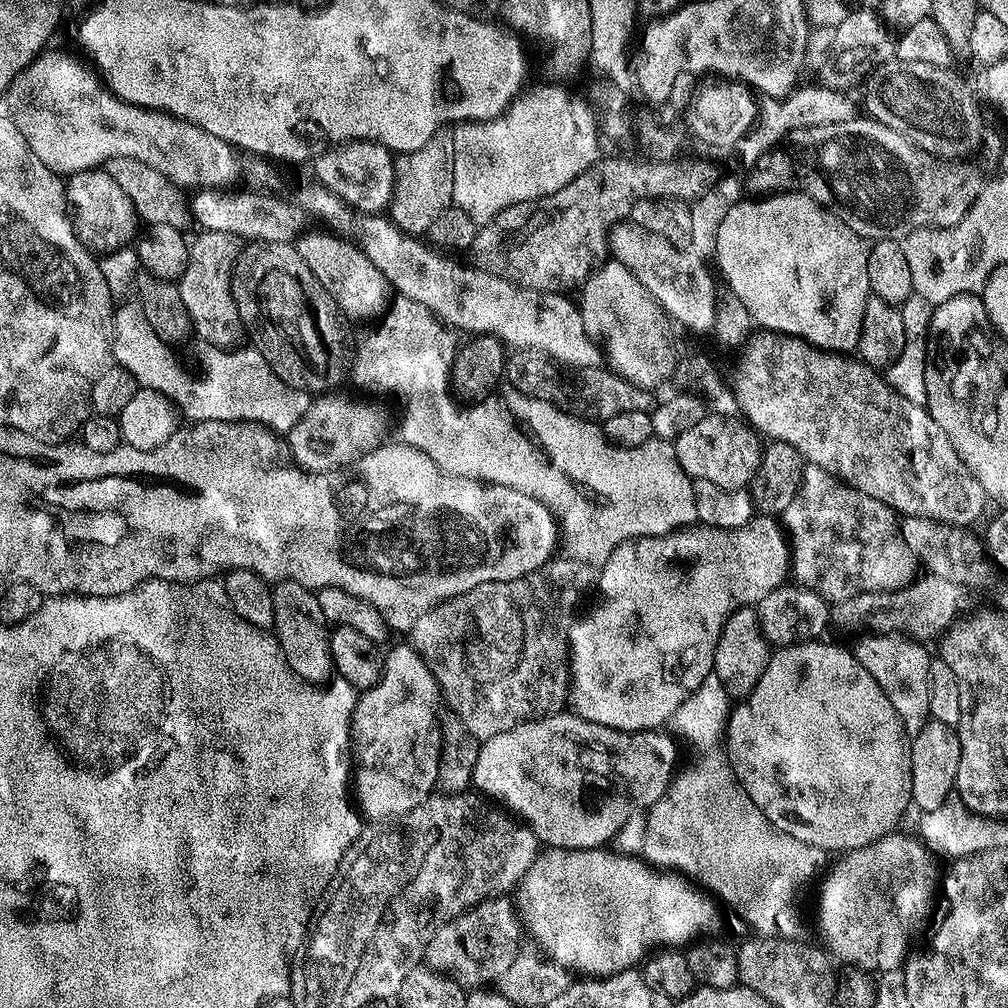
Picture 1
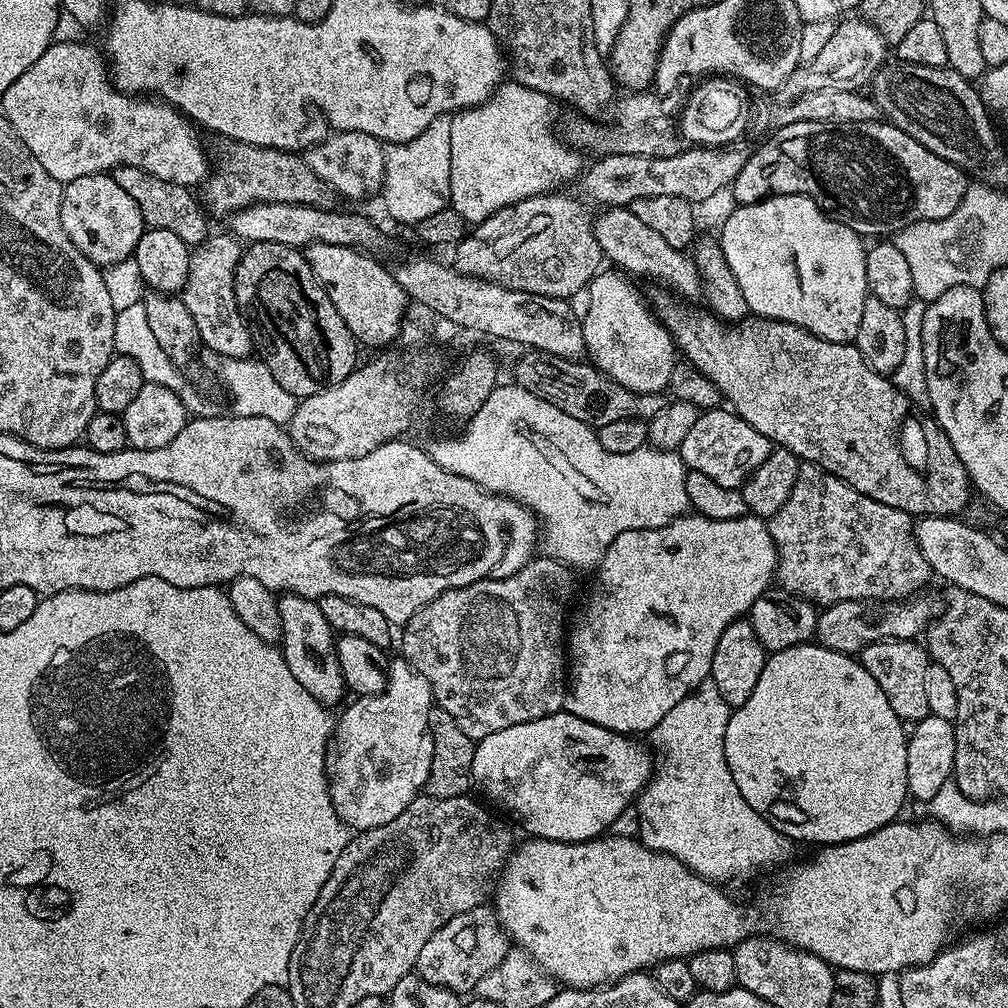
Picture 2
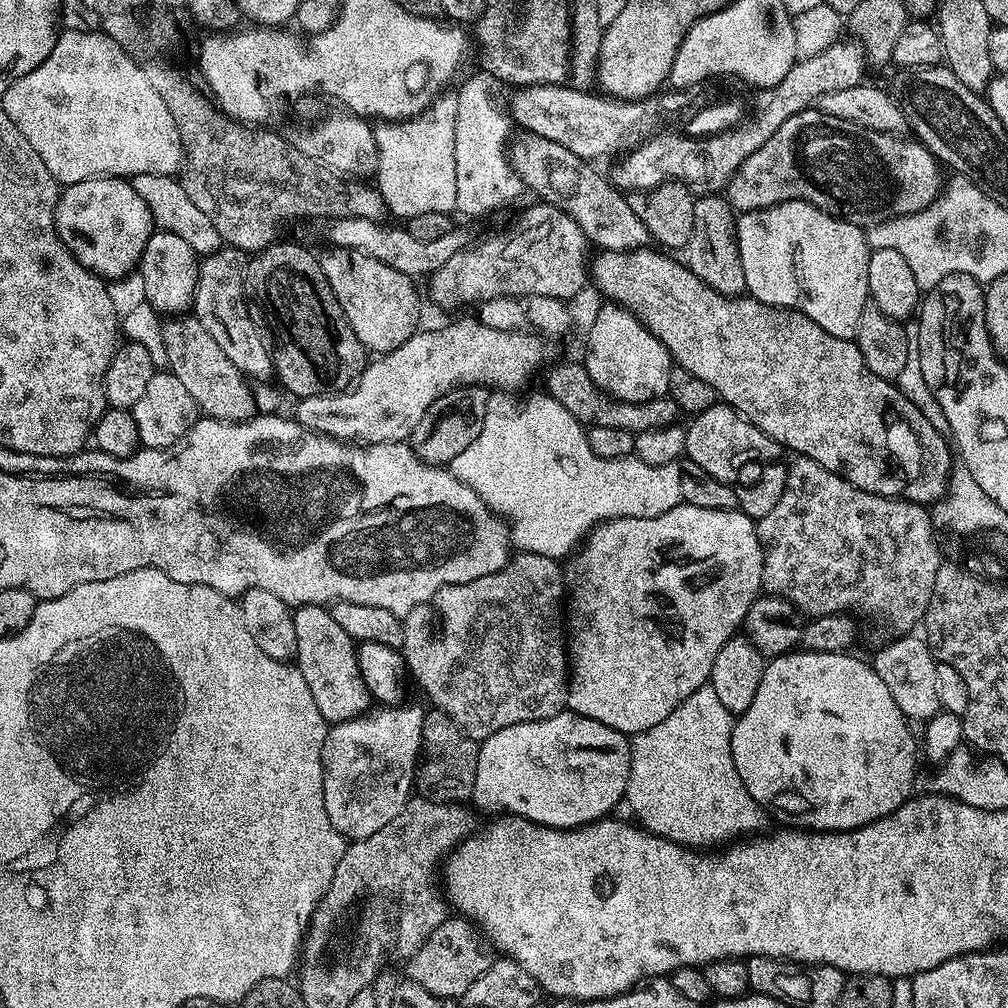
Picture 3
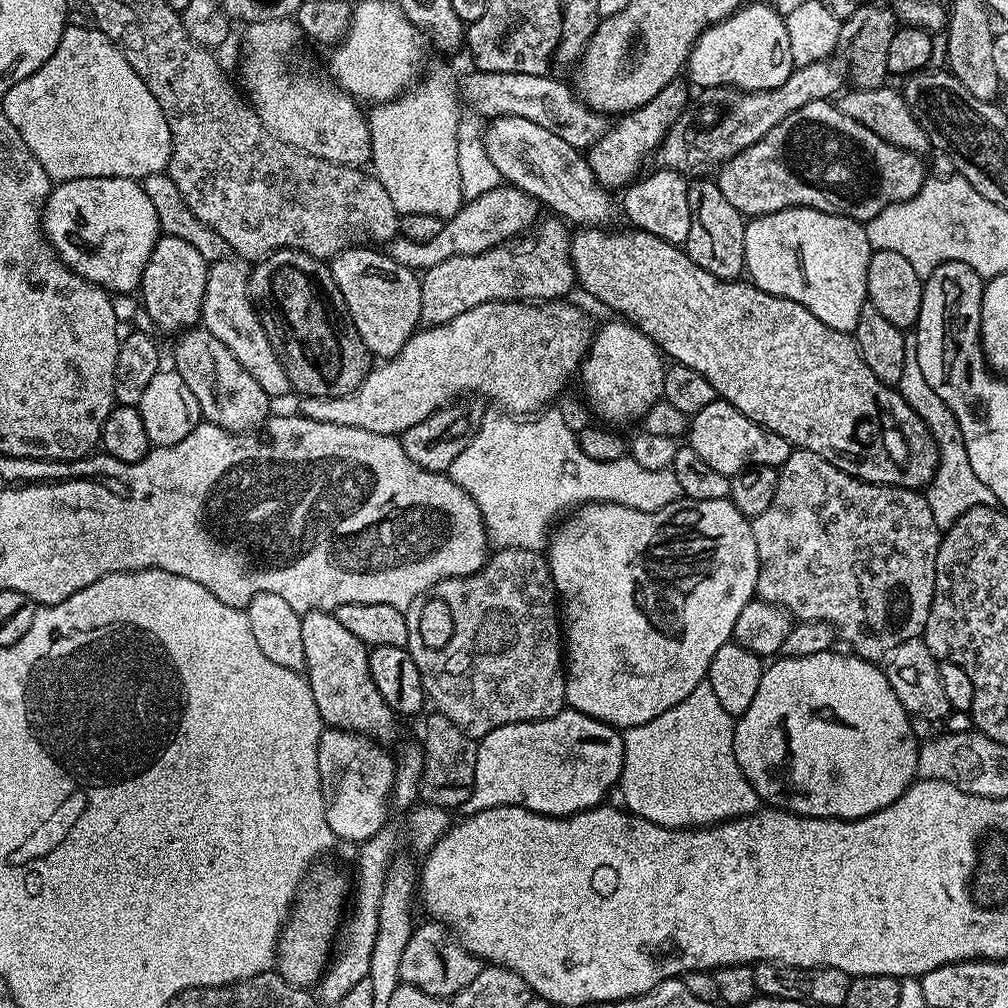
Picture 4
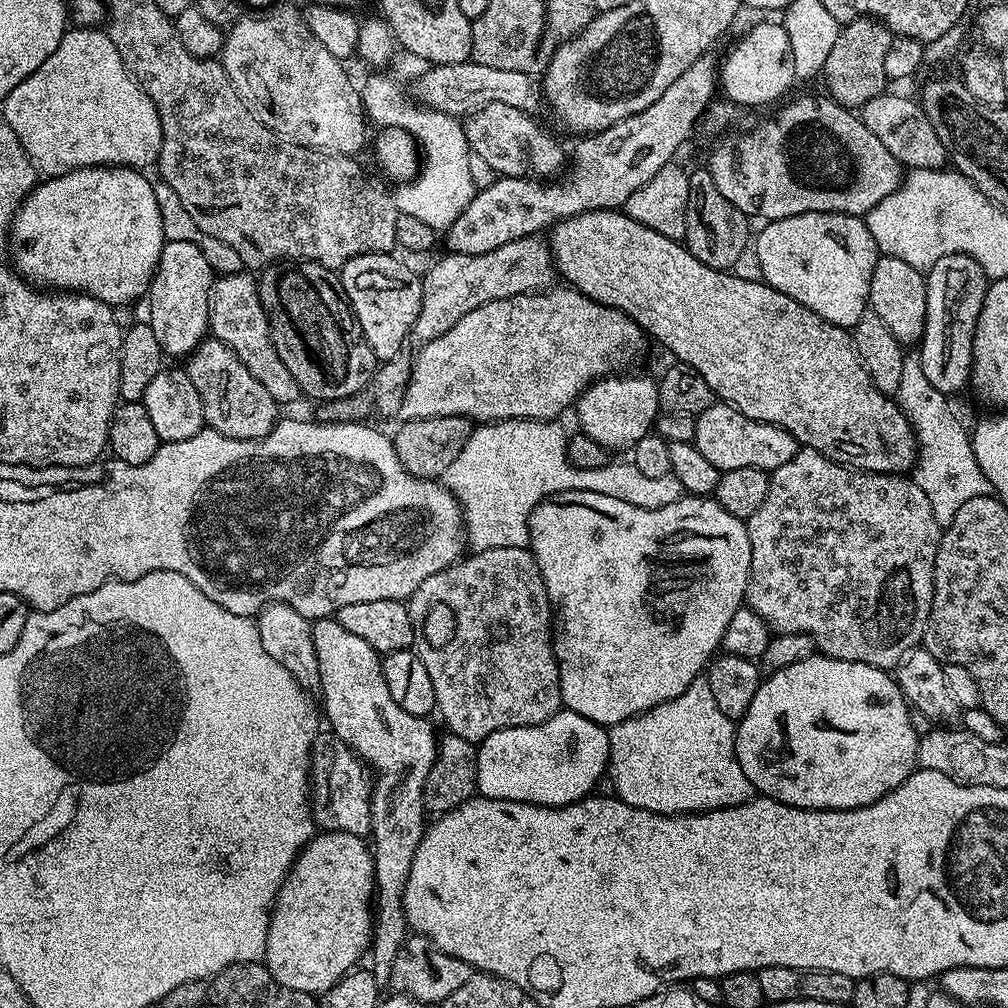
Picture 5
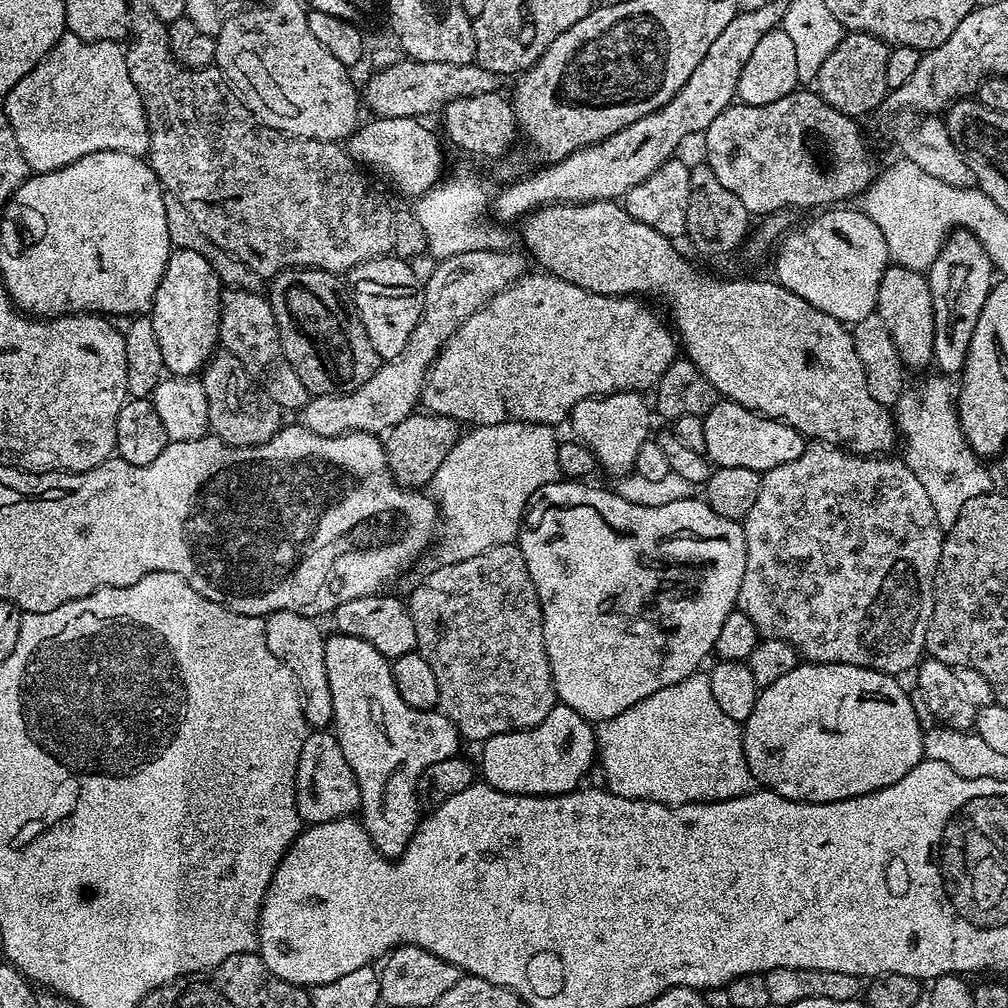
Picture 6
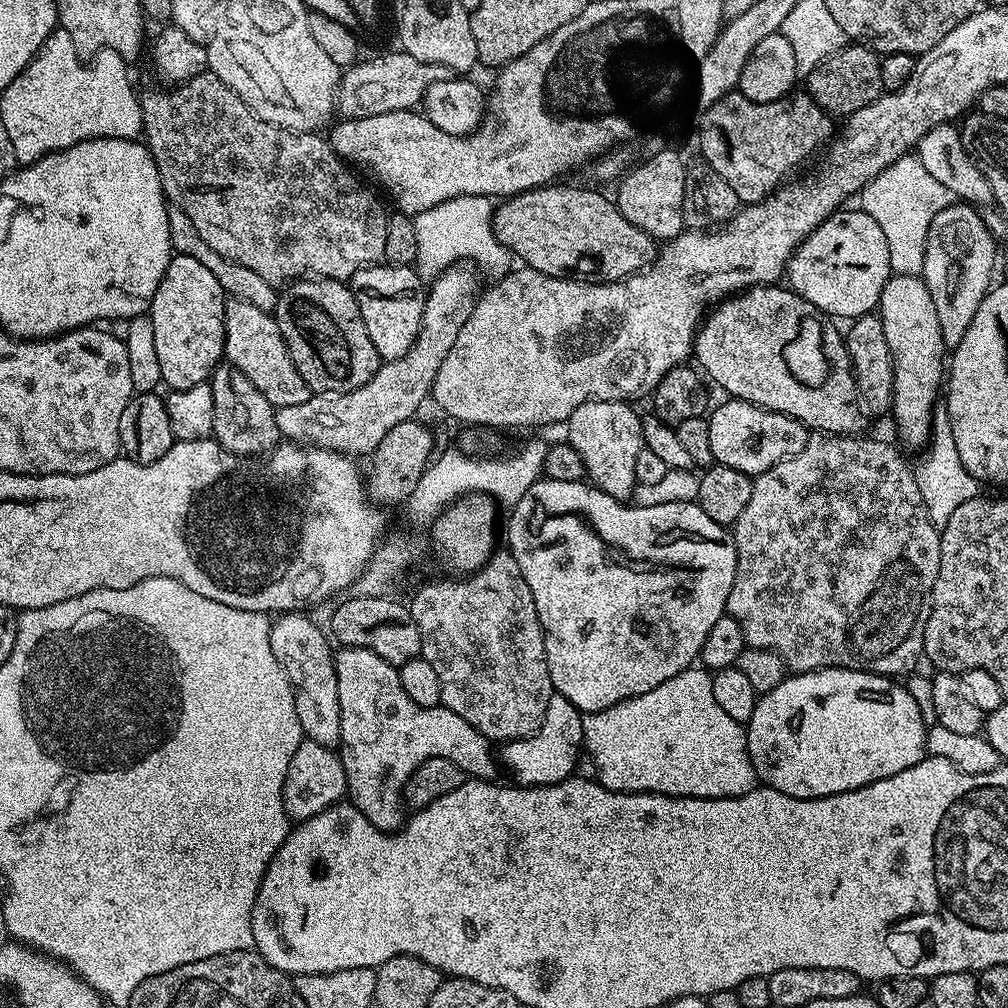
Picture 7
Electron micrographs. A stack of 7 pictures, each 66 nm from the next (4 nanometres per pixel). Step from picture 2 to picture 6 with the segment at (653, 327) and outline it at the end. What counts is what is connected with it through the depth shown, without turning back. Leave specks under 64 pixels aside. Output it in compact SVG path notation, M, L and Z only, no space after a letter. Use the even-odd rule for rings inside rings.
M612 392L608 396L591 396L572 408L570 425L576 431L575 439L593 452L597 465L605 468L612 478L627 476L635 469L638 450L642 442L649 439L650 404L644 399L638 392Z

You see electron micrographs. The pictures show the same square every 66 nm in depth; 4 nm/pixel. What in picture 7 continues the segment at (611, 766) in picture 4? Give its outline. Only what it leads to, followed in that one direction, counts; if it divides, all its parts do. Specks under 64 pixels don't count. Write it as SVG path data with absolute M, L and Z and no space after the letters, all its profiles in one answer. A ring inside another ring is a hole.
M554 694L546 710L542 726L532 736L521 740L510 740L499 749L498 756L504 759L508 772L520 786L539 786L557 784L569 779L582 757L584 746L584 716L565 696Z

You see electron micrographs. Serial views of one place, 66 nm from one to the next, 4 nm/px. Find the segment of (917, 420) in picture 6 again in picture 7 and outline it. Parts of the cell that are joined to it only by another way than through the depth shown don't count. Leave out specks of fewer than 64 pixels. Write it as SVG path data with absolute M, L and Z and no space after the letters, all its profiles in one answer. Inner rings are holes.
M937 407L932 413L932 437L919 456L920 461L915 461L914 464L918 490L922 490L922 498L926 502L926 514L930 514L930 522L934 522L936 528L942 529L946 526L946 522L950 522L954 510L962 506L962 502L979 496L982 492L980 481L974 478L974 474L970 474L970 470L966 470L966 466L962 466L958 445L954 443L947 407Z

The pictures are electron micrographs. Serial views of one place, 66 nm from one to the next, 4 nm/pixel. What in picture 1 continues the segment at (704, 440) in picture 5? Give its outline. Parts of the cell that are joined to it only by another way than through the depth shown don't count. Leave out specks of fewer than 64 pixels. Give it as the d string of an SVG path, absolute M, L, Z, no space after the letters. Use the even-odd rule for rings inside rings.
M705 414L698 426L690 426L686 434L675 440L674 447L682 470L692 480L714 482L714 486L722 486L726 490L747 489L760 465L762 440L735 415Z

